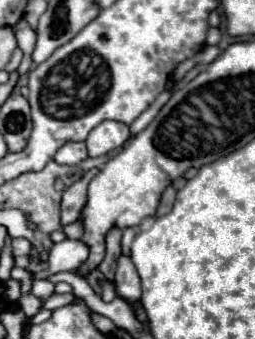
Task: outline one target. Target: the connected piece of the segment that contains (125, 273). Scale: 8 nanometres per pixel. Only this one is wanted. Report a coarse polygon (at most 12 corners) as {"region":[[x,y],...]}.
{"region":[[121,255],[115,289],[137,303],[137,319],[147,321],[141,305],[141,283],[135,265]]}

